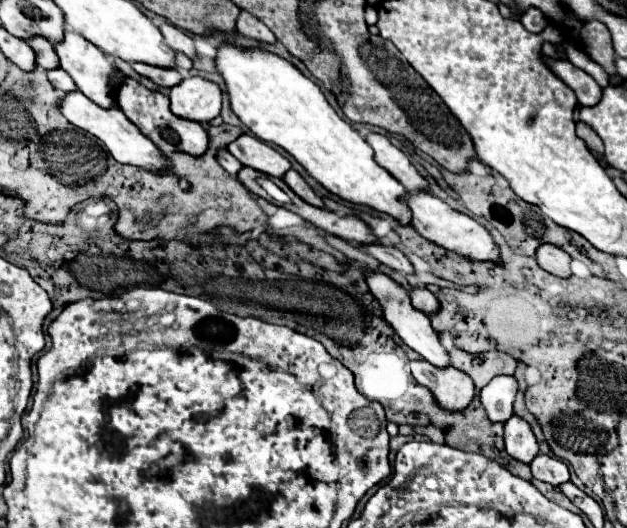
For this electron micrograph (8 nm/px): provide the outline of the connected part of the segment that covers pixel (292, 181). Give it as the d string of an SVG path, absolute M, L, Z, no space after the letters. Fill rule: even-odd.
M289 170L287 174L285 174L285 184L301 198L301 200L305 200L307 204L311 204L311 206L317 206L317 208L323 208L323 200L307 186L307 182L299 176L299 172L295 172L295 170Z

